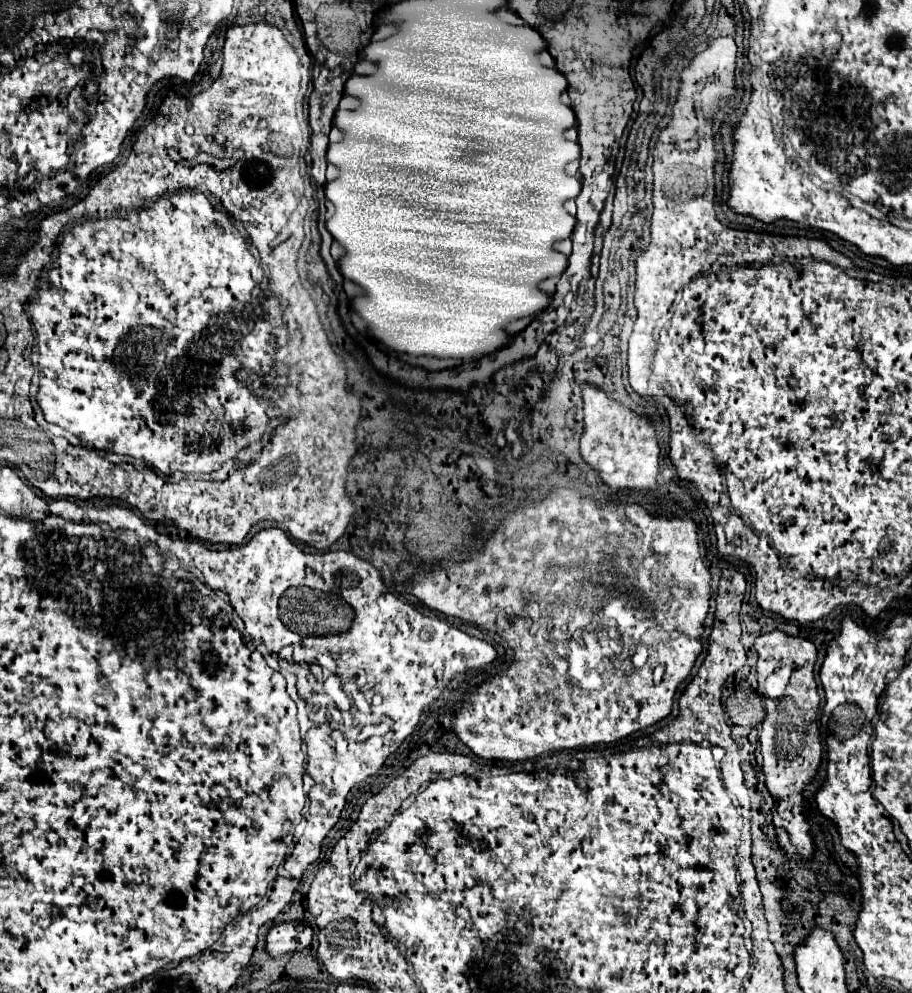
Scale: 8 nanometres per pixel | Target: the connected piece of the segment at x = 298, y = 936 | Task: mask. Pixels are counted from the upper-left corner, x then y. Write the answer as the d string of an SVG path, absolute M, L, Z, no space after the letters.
M297 922L275 924L267 934L267 952L273 958L277 958L293 950L303 950L311 944L311 938L313 938L313 930L307 924L297 924Z

